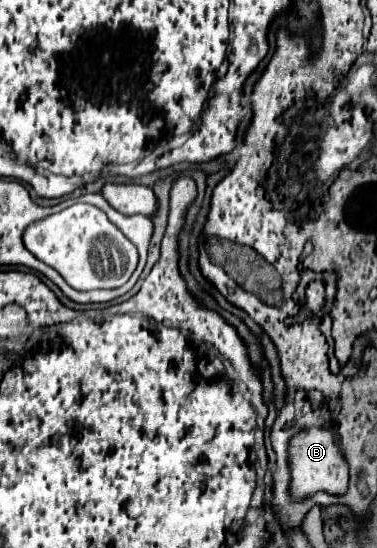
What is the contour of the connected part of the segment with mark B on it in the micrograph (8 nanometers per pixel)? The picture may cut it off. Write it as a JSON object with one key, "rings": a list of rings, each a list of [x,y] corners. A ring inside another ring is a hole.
{"rings":[[[323,426],[323,428],[305,428],[299,430],[293,438],[291,444],[287,446],[289,452],[289,466],[291,466],[291,498],[293,500],[305,500],[311,498],[317,492],[327,492],[333,496],[343,496],[347,494],[347,484],[349,484],[349,464],[341,452],[339,438],[333,438],[333,428]],[[317,474],[343,474],[343,476],[317,476]]]}

